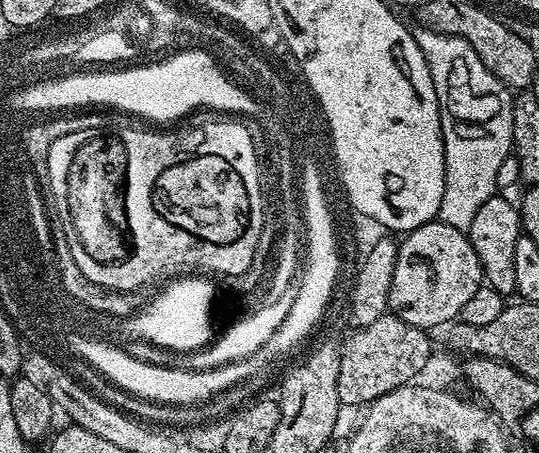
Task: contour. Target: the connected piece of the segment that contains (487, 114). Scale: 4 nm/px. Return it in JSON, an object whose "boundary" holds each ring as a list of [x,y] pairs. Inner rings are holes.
{"boundary":[[[424,26],[418,29],[413,32],[413,37],[427,62],[431,82],[435,86],[441,111],[441,137],[445,143],[445,193],[439,219],[447,226],[468,230],[479,206],[483,206],[483,202],[487,202],[487,198],[491,198],[498,191],[495,174],[503,160],[511,155],[513,96],[510,89],[503,82],[499,82],[499,78],[495,78],[495,74],[491,74],[487,66],[483,66],[479,54],[475,54],[475,50],[471,50],[471,46],[463,38],[448,36]]]}

